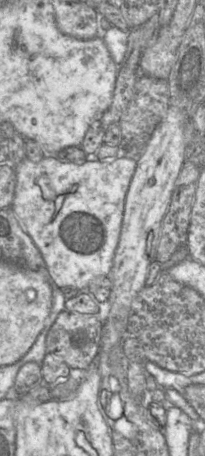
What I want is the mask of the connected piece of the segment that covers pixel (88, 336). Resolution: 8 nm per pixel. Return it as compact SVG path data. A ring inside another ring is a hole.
M63 310L48 331L46 351L60 358L69 368L87 370L95 365L100 350L103 319L101 316L90 316Z

